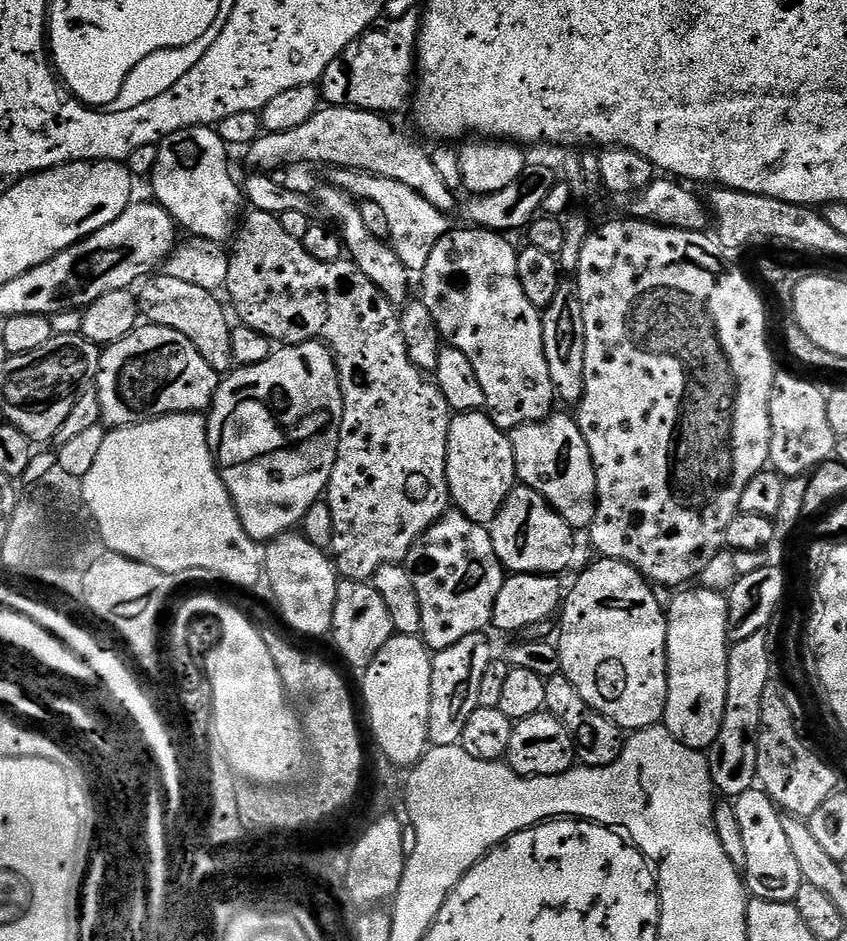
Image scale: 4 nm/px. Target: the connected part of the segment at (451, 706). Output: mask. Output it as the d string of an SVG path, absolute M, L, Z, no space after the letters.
M475 632L454 646L446 646L446 650L435 653L430 670L430 726L428 727L428 743L431 747L459 744L462 730L470 719L470 714L480 707L478 689L482 682L482 674L486 674L486 666L494 658L492 644L484 632Z

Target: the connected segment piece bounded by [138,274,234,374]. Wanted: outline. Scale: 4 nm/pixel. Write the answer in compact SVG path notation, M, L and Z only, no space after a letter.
M163 274L153 275L138 292L140 310L147 323L178 330L182 338L190 338L190 342L194 342L194 350L198 350L198 354L210 362L214 371L227 374L234 368L230 350L233 325L228 324L230 312L227 307L224 309L220 305L220 298L217 293L202 290L202 286L193 286L190 282L181 282L178 278Z

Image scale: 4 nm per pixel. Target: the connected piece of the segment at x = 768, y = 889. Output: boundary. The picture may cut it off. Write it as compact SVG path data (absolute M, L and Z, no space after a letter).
M757 786L746 794L735 797L734 814L742 829L742 843L746 849L746 862L742 865L742 879L747 891L755 899L770 902L792 902L798 894L798 886L805 884L803 874L794 858L789 839L782 830L782 813L763 788Z

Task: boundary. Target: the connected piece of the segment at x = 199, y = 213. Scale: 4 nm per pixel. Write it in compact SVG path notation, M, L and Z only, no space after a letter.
M201 126L198 128L183 128L158 145L158 162L154 166L150 183L155 203L161 204L164 209L172 215L173 220L181 229L188 231L189 237L201 242L211 242L223 245L231 241L238 231L238 225L242 220L240 202L242 204L242 188L228 169L229 145L225 144L219 131L212 126Z

